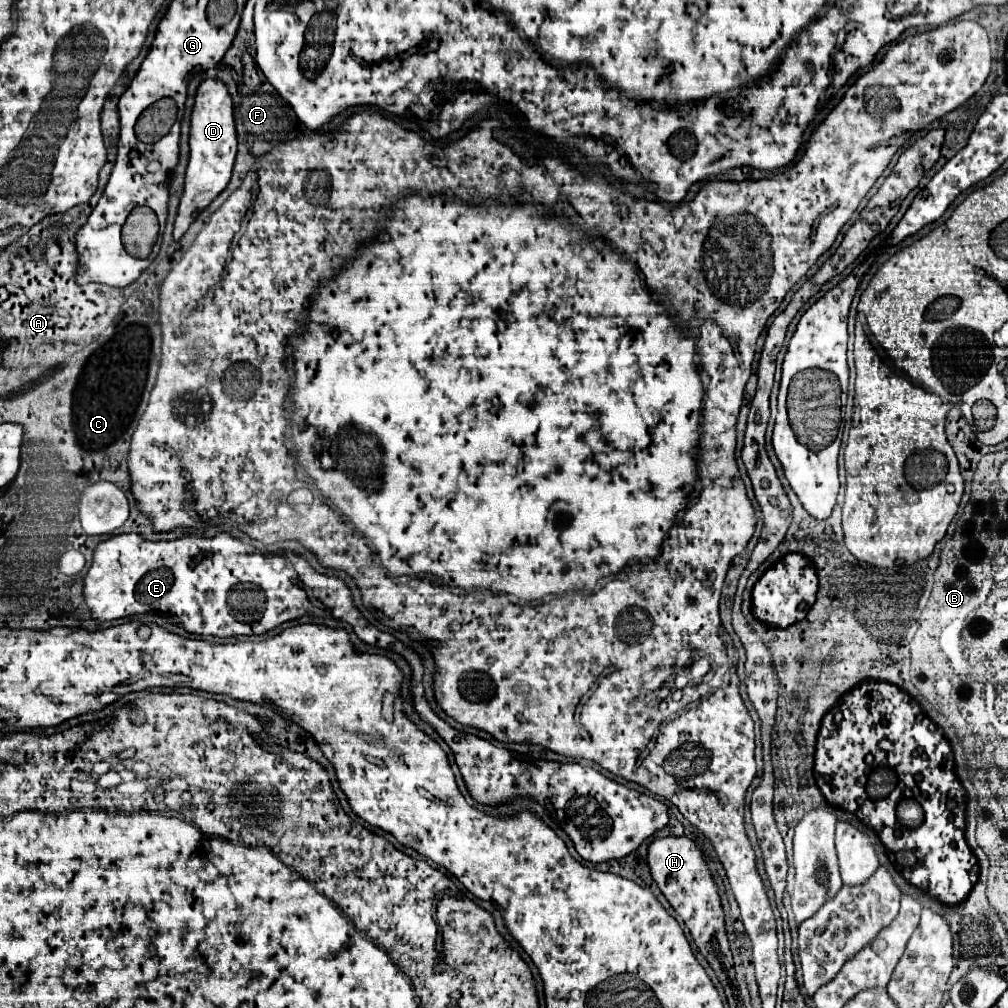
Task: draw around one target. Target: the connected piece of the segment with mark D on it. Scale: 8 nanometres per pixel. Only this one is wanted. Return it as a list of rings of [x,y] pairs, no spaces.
[[[205,79],[195,97],[195,107],[191,115],[191,137],[189,137],[191,157],[185,175],[185,191],[179,203],[179,213],[175,219],[173,237],[179,239],[187,227],[195,221],[197,213],[203,211],[229,183],[231,169],[237,153],[237,135],[235,135],[235,121],[233,121],[233,99],[219,79]]]

